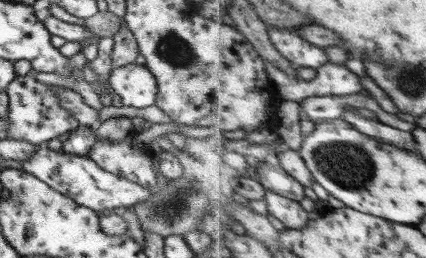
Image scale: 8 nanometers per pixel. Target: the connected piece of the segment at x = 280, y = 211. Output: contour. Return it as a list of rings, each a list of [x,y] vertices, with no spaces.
[[[267,189],[266,199],[269,212],[285,223],[287,228],[303,229],[314,217],[302,202],[279,195],[277,191]]]

